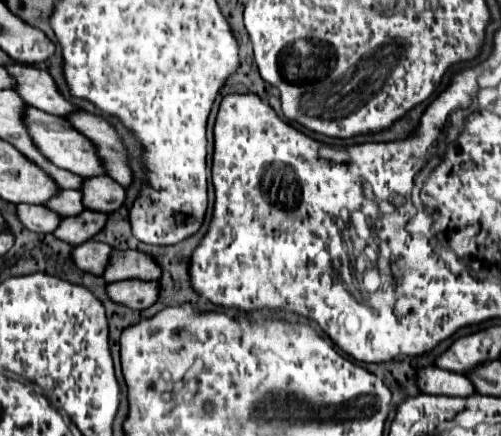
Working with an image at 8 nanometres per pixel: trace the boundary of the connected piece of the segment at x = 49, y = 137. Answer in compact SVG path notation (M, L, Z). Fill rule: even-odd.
M29 108L25 112L25 122L33 142L53 164L71 170L83 178L93 178L103 174L103 162L99 162L99 154L95 154L95 146L91 146L91 142L87 142L87 138L83 138L83 134L79 134L79 130L75 130L65 116L53 116L43 110Z

